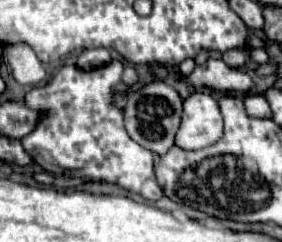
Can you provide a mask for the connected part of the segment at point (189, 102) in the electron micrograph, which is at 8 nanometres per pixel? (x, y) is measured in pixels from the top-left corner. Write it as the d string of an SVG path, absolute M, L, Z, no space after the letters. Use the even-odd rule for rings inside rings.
M193 93L183 101L183 119L175 137L181 149L203 149L223 135L223 117L209 93Z

